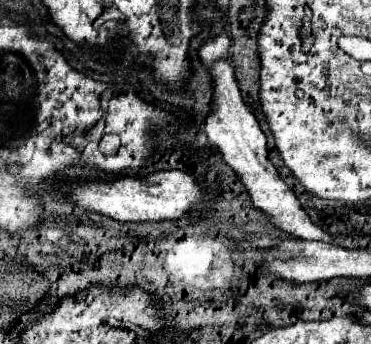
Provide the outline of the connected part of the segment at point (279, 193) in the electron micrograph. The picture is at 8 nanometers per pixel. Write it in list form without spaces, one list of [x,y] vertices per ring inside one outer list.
[[[221,34],[213,40],[207,40],[199,48],[199,56],[203,64],[209,68],[213,76],[213,110],[205,122],[205,134],[213,146],[219,148],[223,160],[235,170],[239,180],[243,182],[247,194],[251,196],[251,202],[257,210],[269,216],[269,222],[279,228],[281,232],[287,232],[301,240],[321,240],[333,244],[331,234],[327,234],[323,228],[311,222],[307,212],[301,208],[297,196],[293,190],[279,178],[275,166],[267,158],[267,140],[265,134],[259,128],[257,118],[253,116],[251,108],[241,100],[241,92],[235,84],[233,66],[229,64],[229,52],[231,52],[231,40],[227,34]]]

